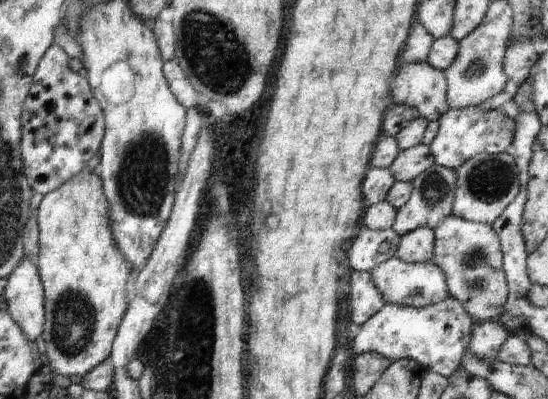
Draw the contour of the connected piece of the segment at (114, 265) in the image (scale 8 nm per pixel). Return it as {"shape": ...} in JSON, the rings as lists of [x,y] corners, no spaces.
{"shape":[[[84,168],[58,190],[46,193],[35,212],[39,232],[35,263],[44,289],[45,321],[41,336],[46,343],[47,365],[56,376],[82,376],[110,356],[114,338],[128,308],[126,284],[132,268],[120,254],[112,236],[108,200],[97,170]]]}

